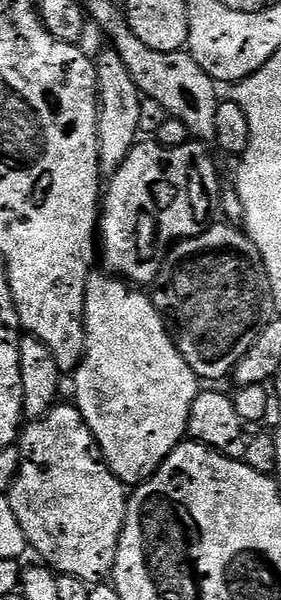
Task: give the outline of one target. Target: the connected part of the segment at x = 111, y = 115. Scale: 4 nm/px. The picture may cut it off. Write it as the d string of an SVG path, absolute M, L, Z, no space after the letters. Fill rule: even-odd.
M104 50L98 59L96 87L100 102L100 121L98 122L100 166L105 173L111 174L138 143L138 133L140 132L138 114L142 97L136 89L134 78L130 78L130 70L126 70L122 58L114 50Z

